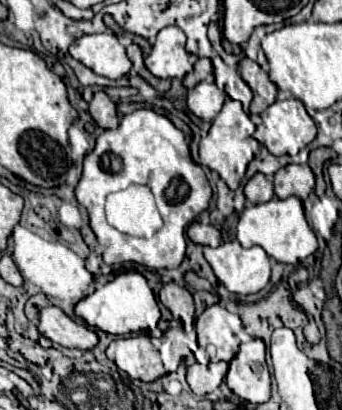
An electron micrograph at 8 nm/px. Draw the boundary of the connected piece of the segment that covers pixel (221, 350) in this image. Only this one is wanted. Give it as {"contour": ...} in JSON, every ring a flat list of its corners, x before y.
{"contour":[[218,304,206,308,196,320,198,346,206,348,208,344,214,344,216,358,224,362,230,362,236,356,240,346,240,330,242,320]]}

